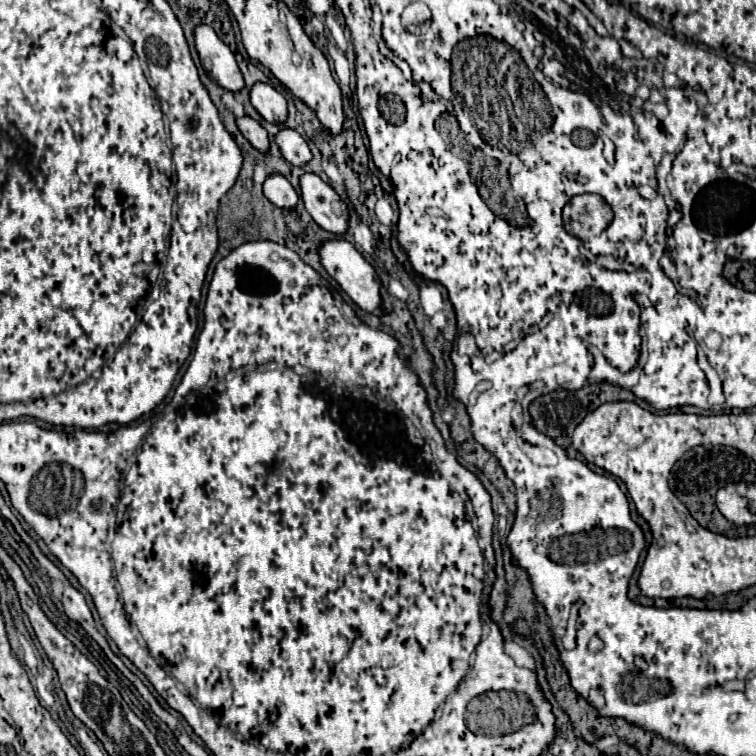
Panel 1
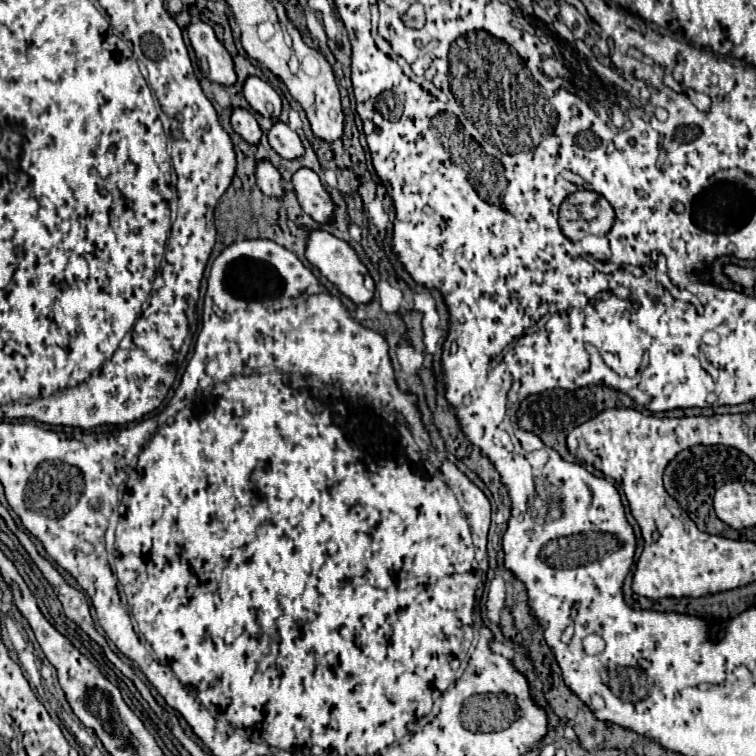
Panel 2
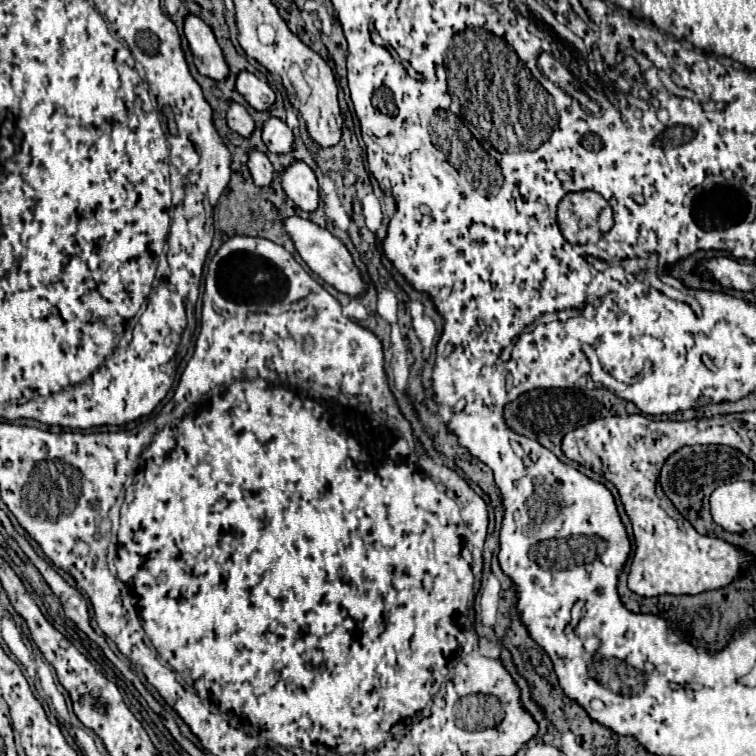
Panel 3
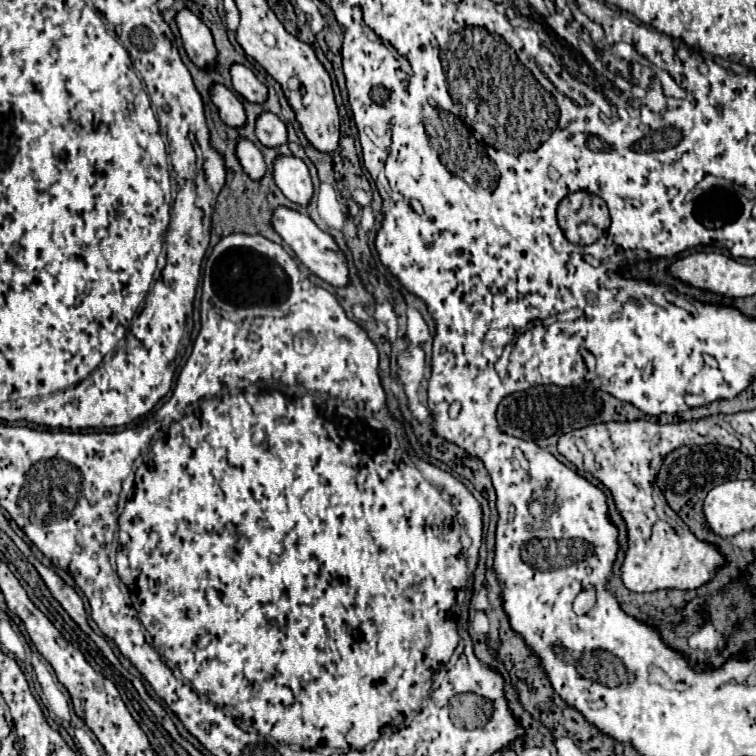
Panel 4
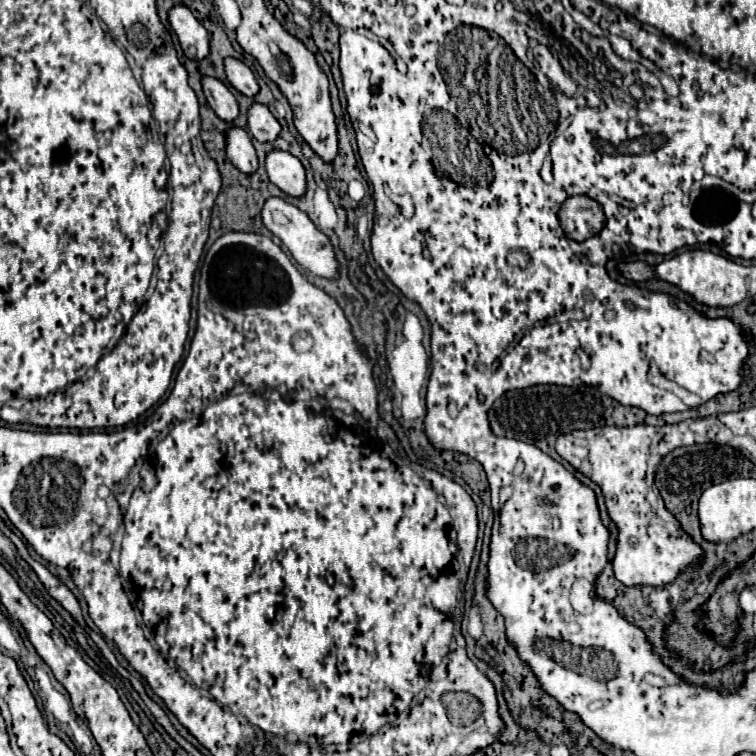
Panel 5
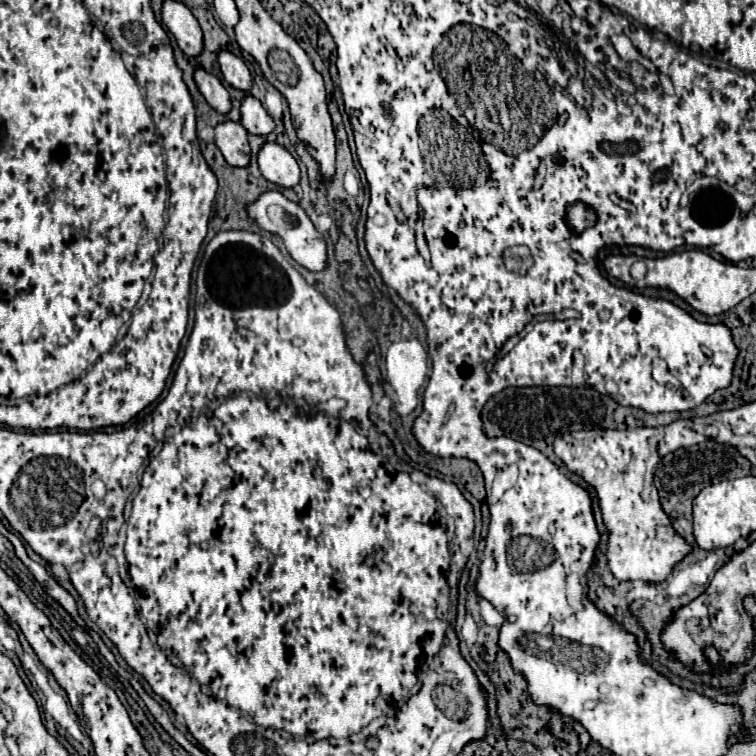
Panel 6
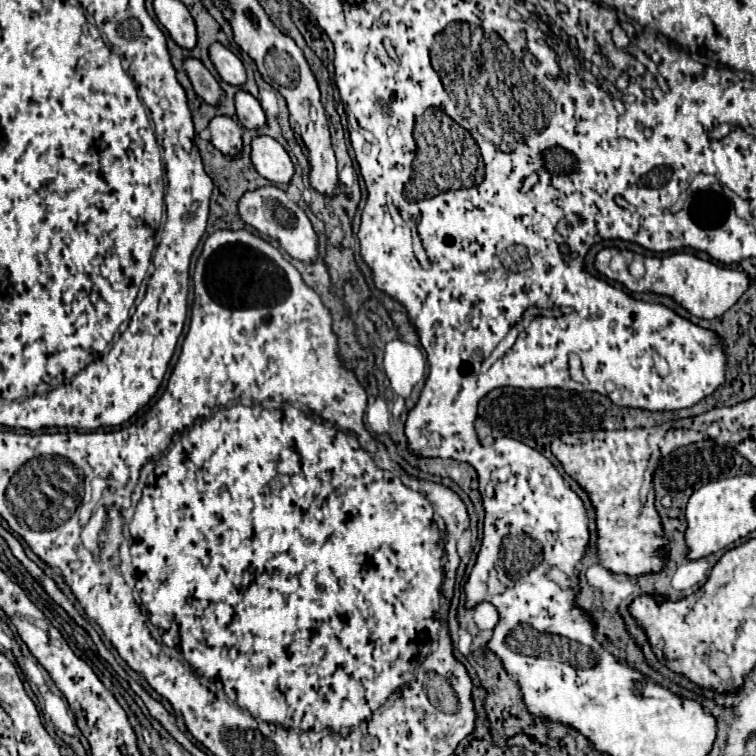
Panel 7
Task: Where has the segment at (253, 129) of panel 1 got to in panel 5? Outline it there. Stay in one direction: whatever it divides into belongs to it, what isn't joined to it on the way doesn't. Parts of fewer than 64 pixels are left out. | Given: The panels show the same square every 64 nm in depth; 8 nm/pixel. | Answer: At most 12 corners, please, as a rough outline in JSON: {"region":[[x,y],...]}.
{"region":[[202,78],[204,94],[218,118],[234,122],[238,102],[224,82]]}

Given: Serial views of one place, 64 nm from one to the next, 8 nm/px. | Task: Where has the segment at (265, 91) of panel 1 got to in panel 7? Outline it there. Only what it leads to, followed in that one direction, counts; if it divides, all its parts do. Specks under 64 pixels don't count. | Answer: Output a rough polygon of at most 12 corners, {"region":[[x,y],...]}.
{"region":[[212,44],[210,60],[224,82],[244,86],[246,68],[222,44]]}

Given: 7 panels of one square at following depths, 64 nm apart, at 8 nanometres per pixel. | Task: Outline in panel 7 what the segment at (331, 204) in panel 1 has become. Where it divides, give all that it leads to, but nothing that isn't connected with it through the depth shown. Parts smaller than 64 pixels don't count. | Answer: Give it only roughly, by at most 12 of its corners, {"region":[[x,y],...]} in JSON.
{"region":[[270,136],[252,140],[256,172],[272,184],[290,184],[294,164]]}

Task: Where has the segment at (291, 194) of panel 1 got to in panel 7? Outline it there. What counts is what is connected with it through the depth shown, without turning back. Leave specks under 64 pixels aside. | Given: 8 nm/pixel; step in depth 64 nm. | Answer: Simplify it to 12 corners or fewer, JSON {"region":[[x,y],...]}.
{"region":[[226,116],[210,122],[212,144],[240,158],[242,126]]}

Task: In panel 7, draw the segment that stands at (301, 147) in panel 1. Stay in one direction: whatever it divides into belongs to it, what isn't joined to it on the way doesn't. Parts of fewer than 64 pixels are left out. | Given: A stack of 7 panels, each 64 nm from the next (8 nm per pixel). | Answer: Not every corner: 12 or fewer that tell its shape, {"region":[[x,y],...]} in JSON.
{"region":[[244,90],[236,94],[240,124],[248,130],[266,126],[260,102]]}

